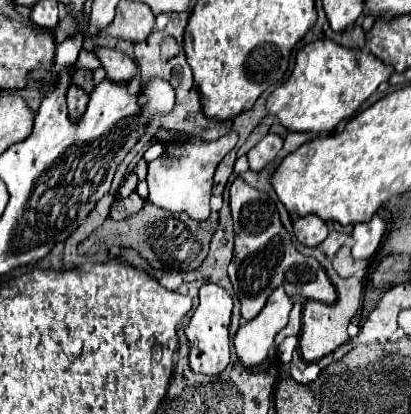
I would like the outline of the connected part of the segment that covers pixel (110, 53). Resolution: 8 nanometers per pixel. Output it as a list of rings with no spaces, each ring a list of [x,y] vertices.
[[[98,47],[96,55],[102,61],[102,67],[106,69],[108,79],[112,83],[130,83],[132,77],[136,75],[136,69],[138,69],[136,63],[128,55],[124,55],[122,51]]]

